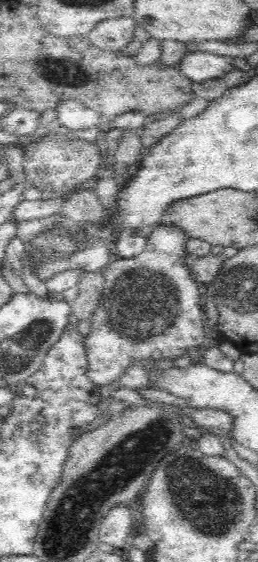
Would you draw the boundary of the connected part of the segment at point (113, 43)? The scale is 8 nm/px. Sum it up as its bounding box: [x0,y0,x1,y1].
[87,17,138,52]

